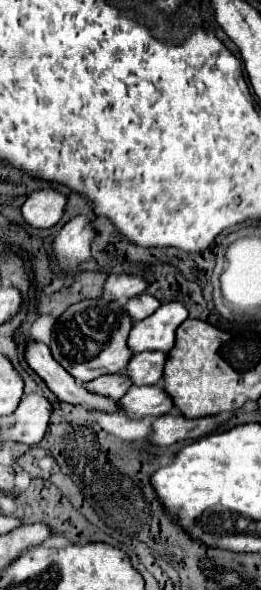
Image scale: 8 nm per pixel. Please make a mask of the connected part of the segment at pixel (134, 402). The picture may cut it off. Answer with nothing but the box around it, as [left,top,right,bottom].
[118,385,172,419]

